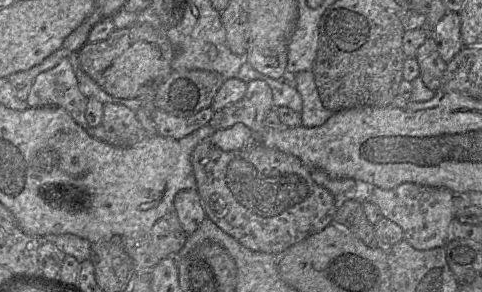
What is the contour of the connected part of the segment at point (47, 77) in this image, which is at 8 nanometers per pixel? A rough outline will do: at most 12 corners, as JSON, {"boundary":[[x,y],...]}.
{"boundary":[[72,55],[37,75],[29,107],[63,108],[86,130]]}

